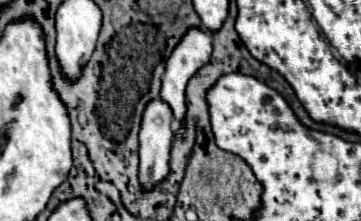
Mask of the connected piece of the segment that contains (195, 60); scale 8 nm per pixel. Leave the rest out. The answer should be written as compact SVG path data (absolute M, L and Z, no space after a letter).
M191 28L191 32L187 32L183 40L179 40L175 52L171 52L171 56L167 58L161 98L171 106L177 120L185 116L185 86L189 78L211 58L211 40L213 32L209 32L207 28Z

